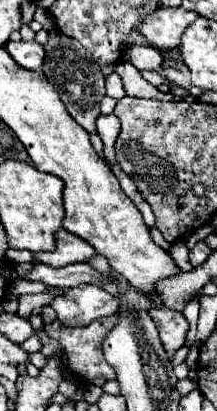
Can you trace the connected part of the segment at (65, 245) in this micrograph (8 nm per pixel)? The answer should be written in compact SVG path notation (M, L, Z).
M61 229L61 231L57 231L57 249L53 253L37 253L35 259L37 259L37 263L65 267L71 263L89 261L95 255L97 255L97 251L85 239Z

